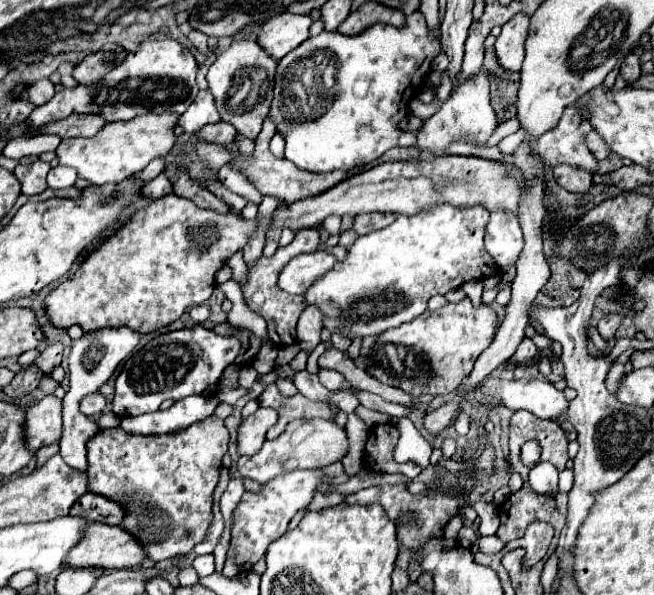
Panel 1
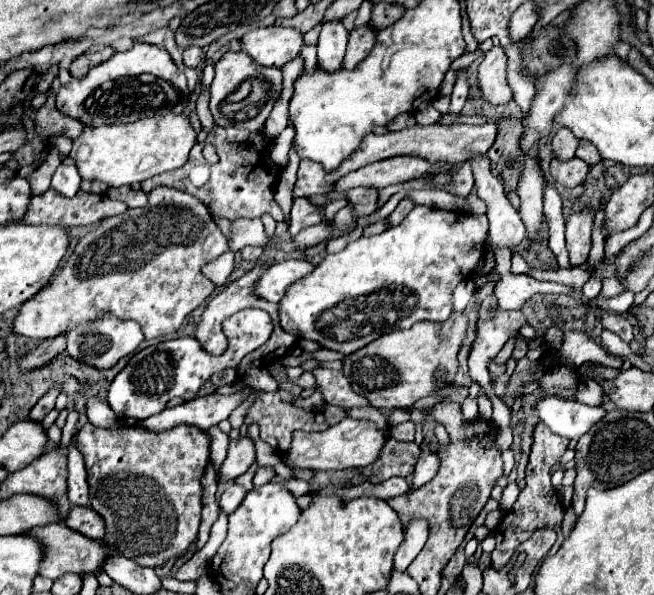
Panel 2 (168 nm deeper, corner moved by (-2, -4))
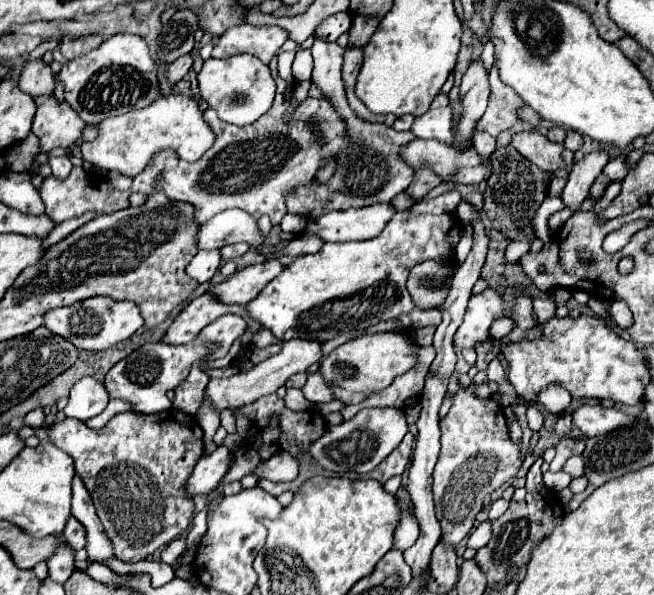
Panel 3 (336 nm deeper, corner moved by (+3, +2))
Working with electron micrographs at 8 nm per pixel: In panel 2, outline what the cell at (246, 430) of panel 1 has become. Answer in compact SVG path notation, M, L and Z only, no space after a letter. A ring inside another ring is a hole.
M240 436L230 442L228 456L220 468L220 480L232 480L244 474L256 462L256 446L250 436Z

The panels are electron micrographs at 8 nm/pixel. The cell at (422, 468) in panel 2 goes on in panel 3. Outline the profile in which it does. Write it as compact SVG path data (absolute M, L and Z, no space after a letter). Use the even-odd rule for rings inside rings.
M401 500L397 504L401 508L401 522L395 530L395 546L393 548L407 550L411 544L415 544L415 540L419 536L419 524L417 524L415 516L409 510L405 510L405 504Z

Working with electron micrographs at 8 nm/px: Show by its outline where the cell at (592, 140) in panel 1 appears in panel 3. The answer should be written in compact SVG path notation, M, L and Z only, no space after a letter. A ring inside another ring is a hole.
M567 130L567 138L565 138L563 146L577 152L583 146L583 136L579 132L575 132L575 130Z

